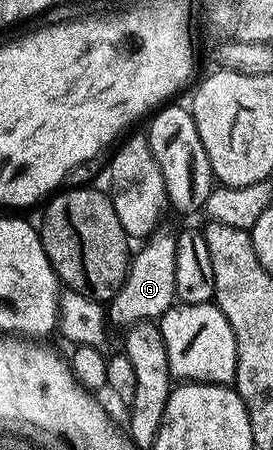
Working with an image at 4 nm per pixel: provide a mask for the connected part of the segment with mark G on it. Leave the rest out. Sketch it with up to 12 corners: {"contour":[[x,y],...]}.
{"contour":[[163,227],[130,257],[106,309],[126,329],[176,301],[176,238]]}

